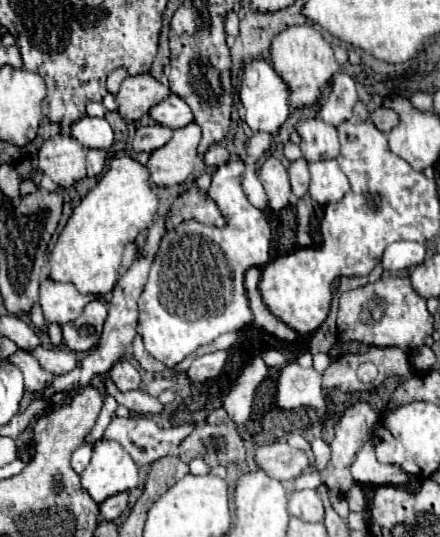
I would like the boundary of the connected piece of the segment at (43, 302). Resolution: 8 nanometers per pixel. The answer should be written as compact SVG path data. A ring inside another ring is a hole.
M45 279L41 283L39 297L41 297L39 305L43 309L45 321L57 323L59 327L75 321L81 315L83 307L87 305L87 299L99 299L105 305L109 303L100 295L77 293L75 287L71 287L69 283L55 283L51 279Z

